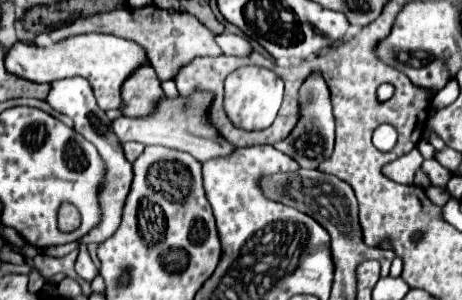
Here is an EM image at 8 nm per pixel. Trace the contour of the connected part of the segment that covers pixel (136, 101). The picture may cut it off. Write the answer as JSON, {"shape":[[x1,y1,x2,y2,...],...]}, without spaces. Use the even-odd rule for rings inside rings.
{"shape":[[142,66,142,70,136,70,134,76,130,76,122,86,122,100,126,102,122,112,124,116,146,118,156,112,164,98,166,94,158,82,156,72,150,66]]}

